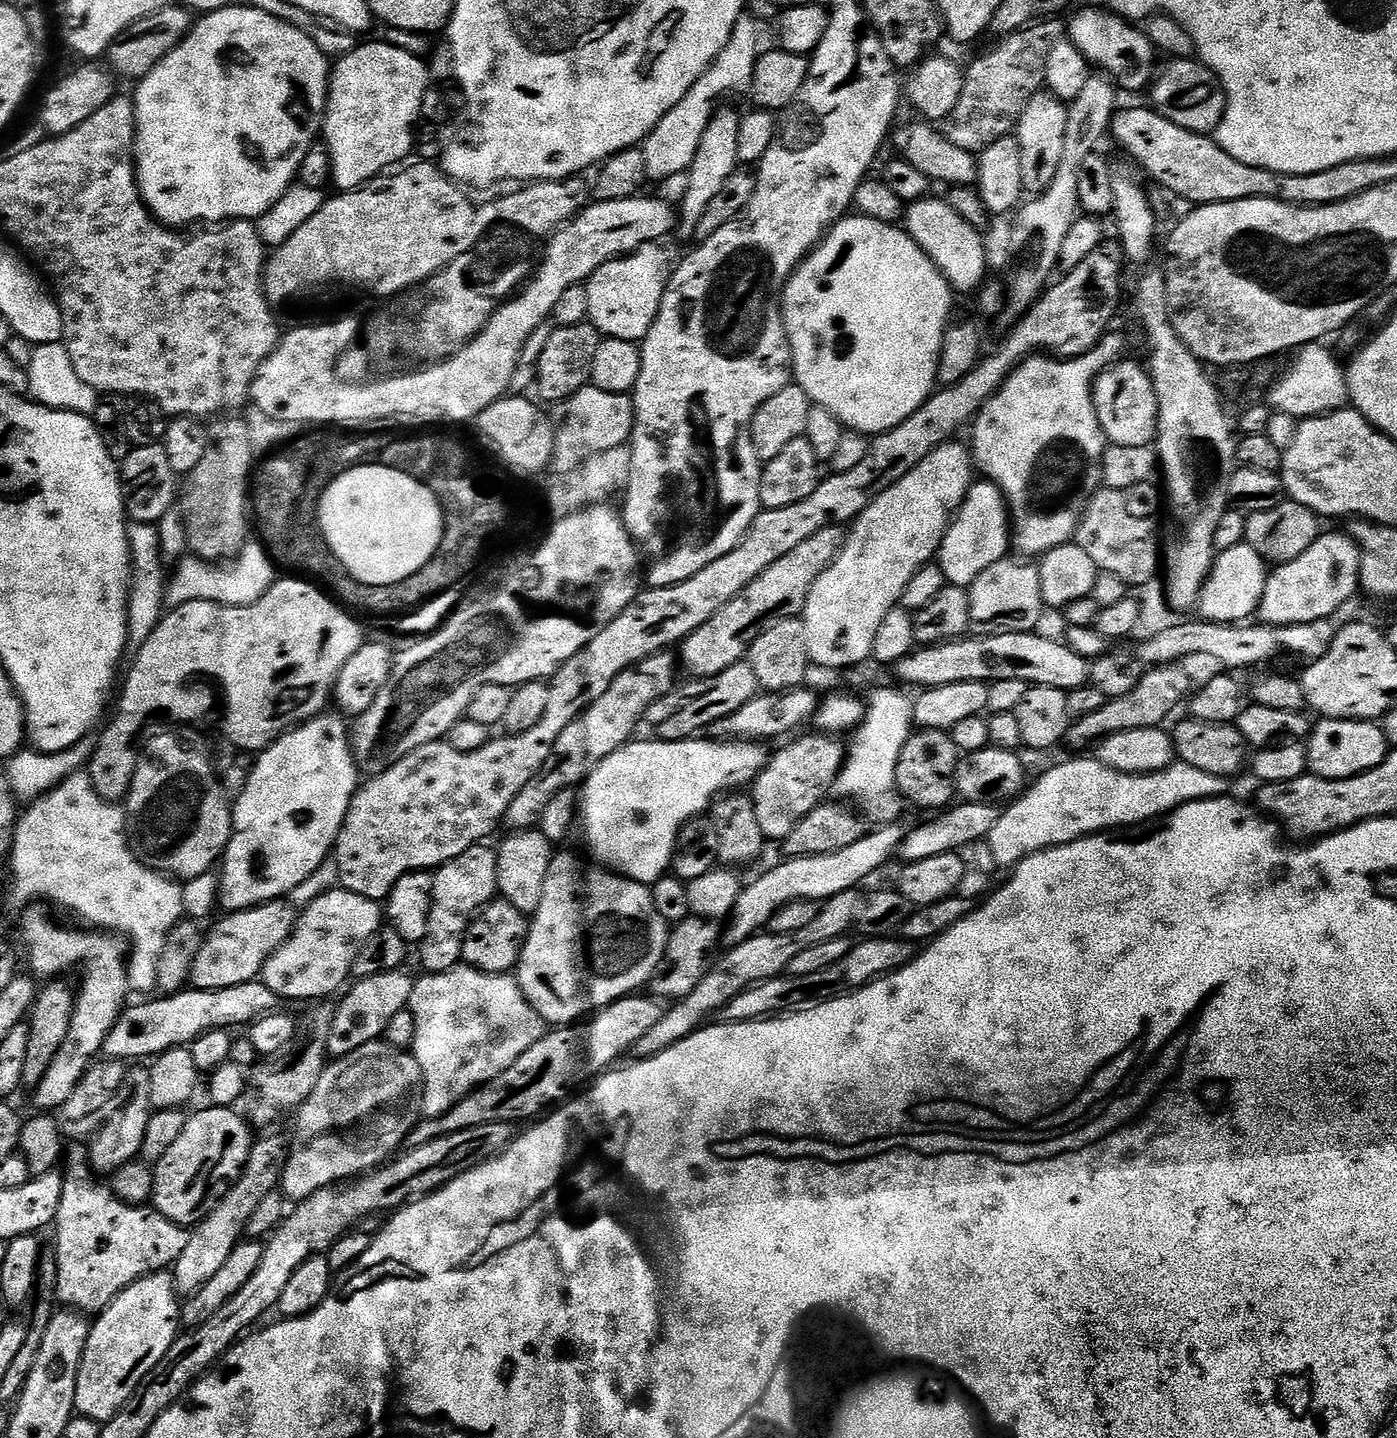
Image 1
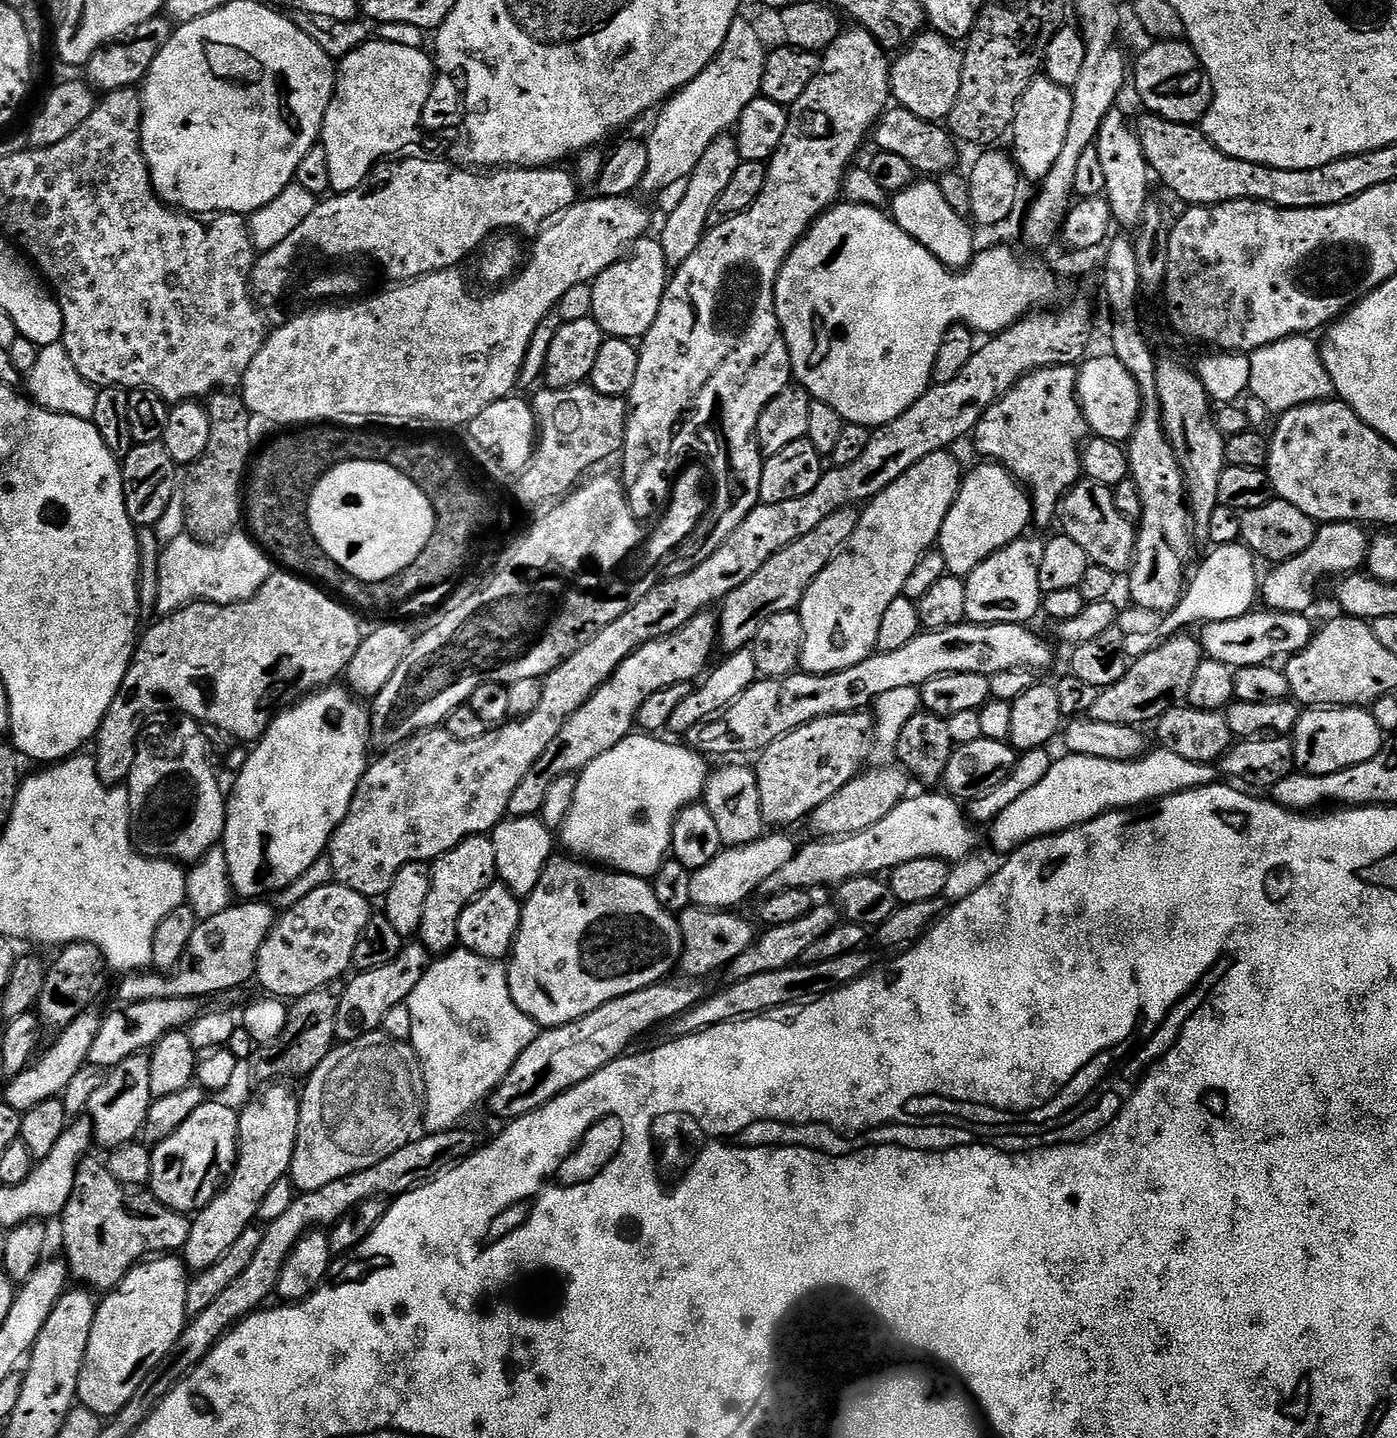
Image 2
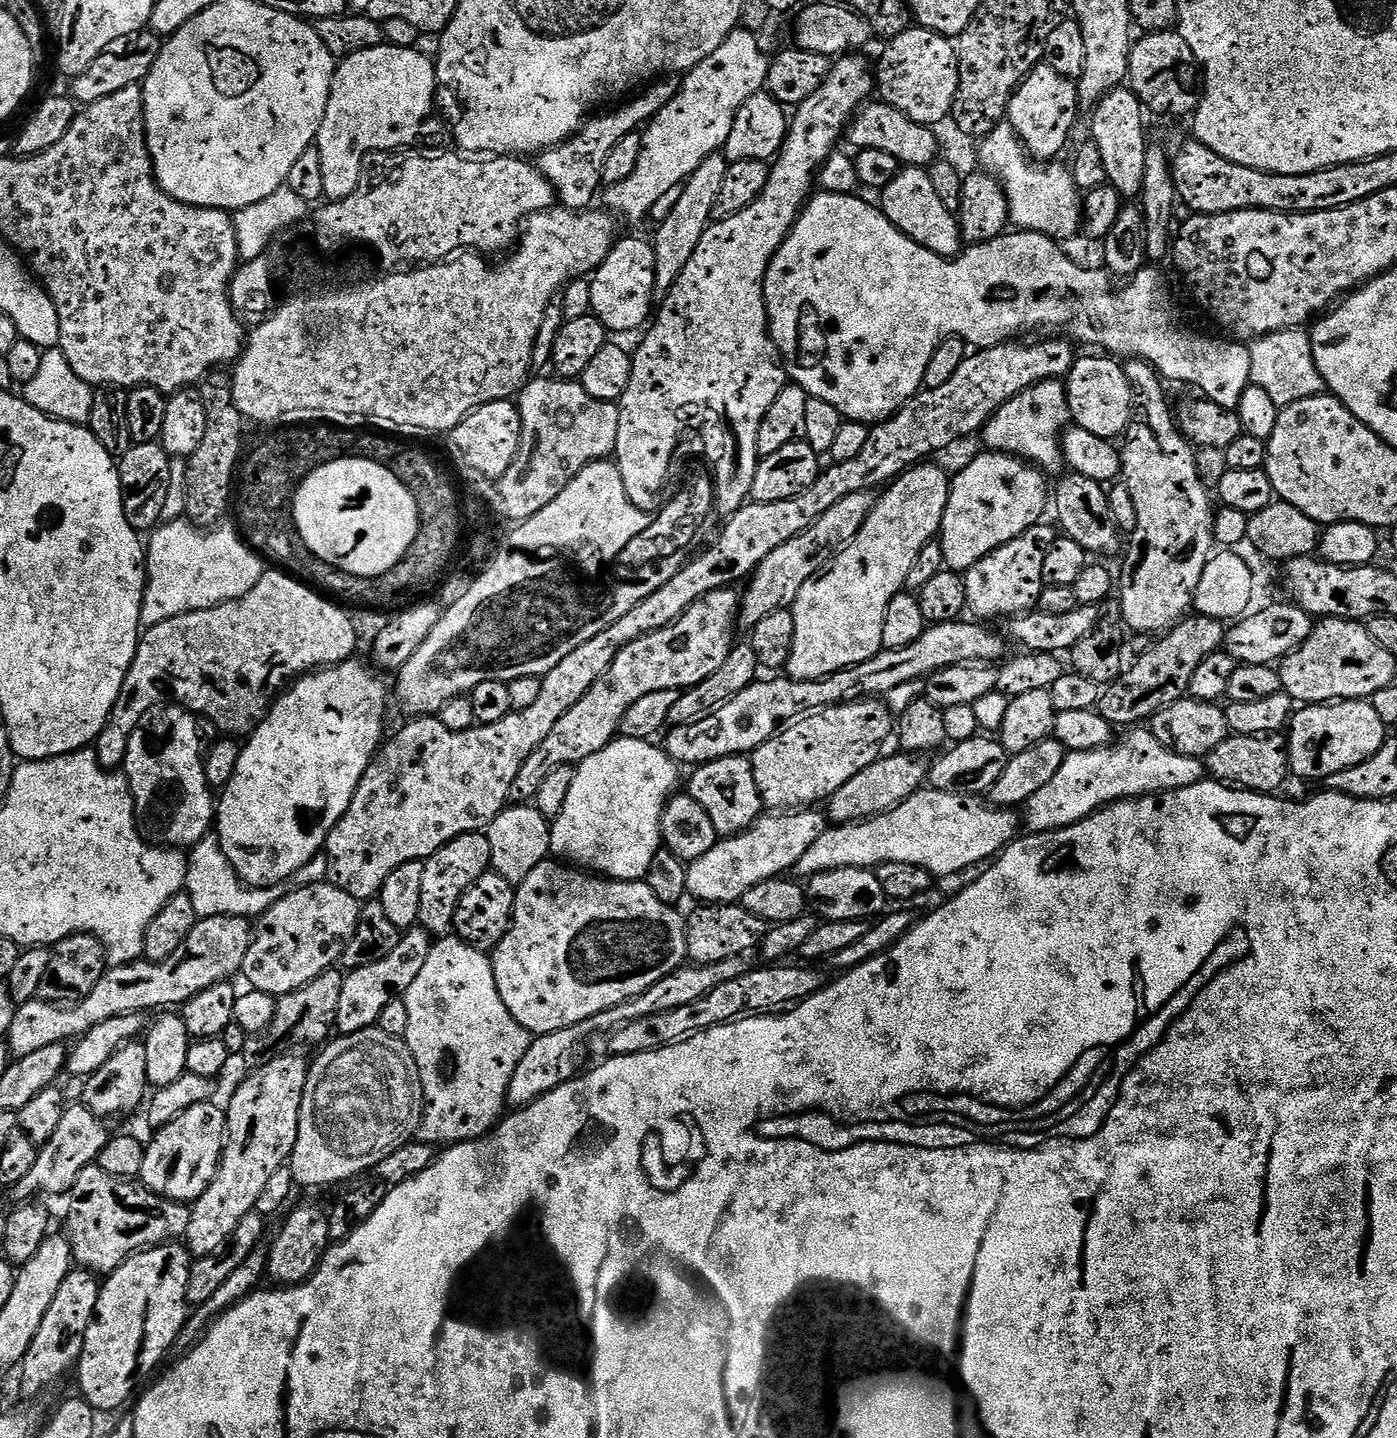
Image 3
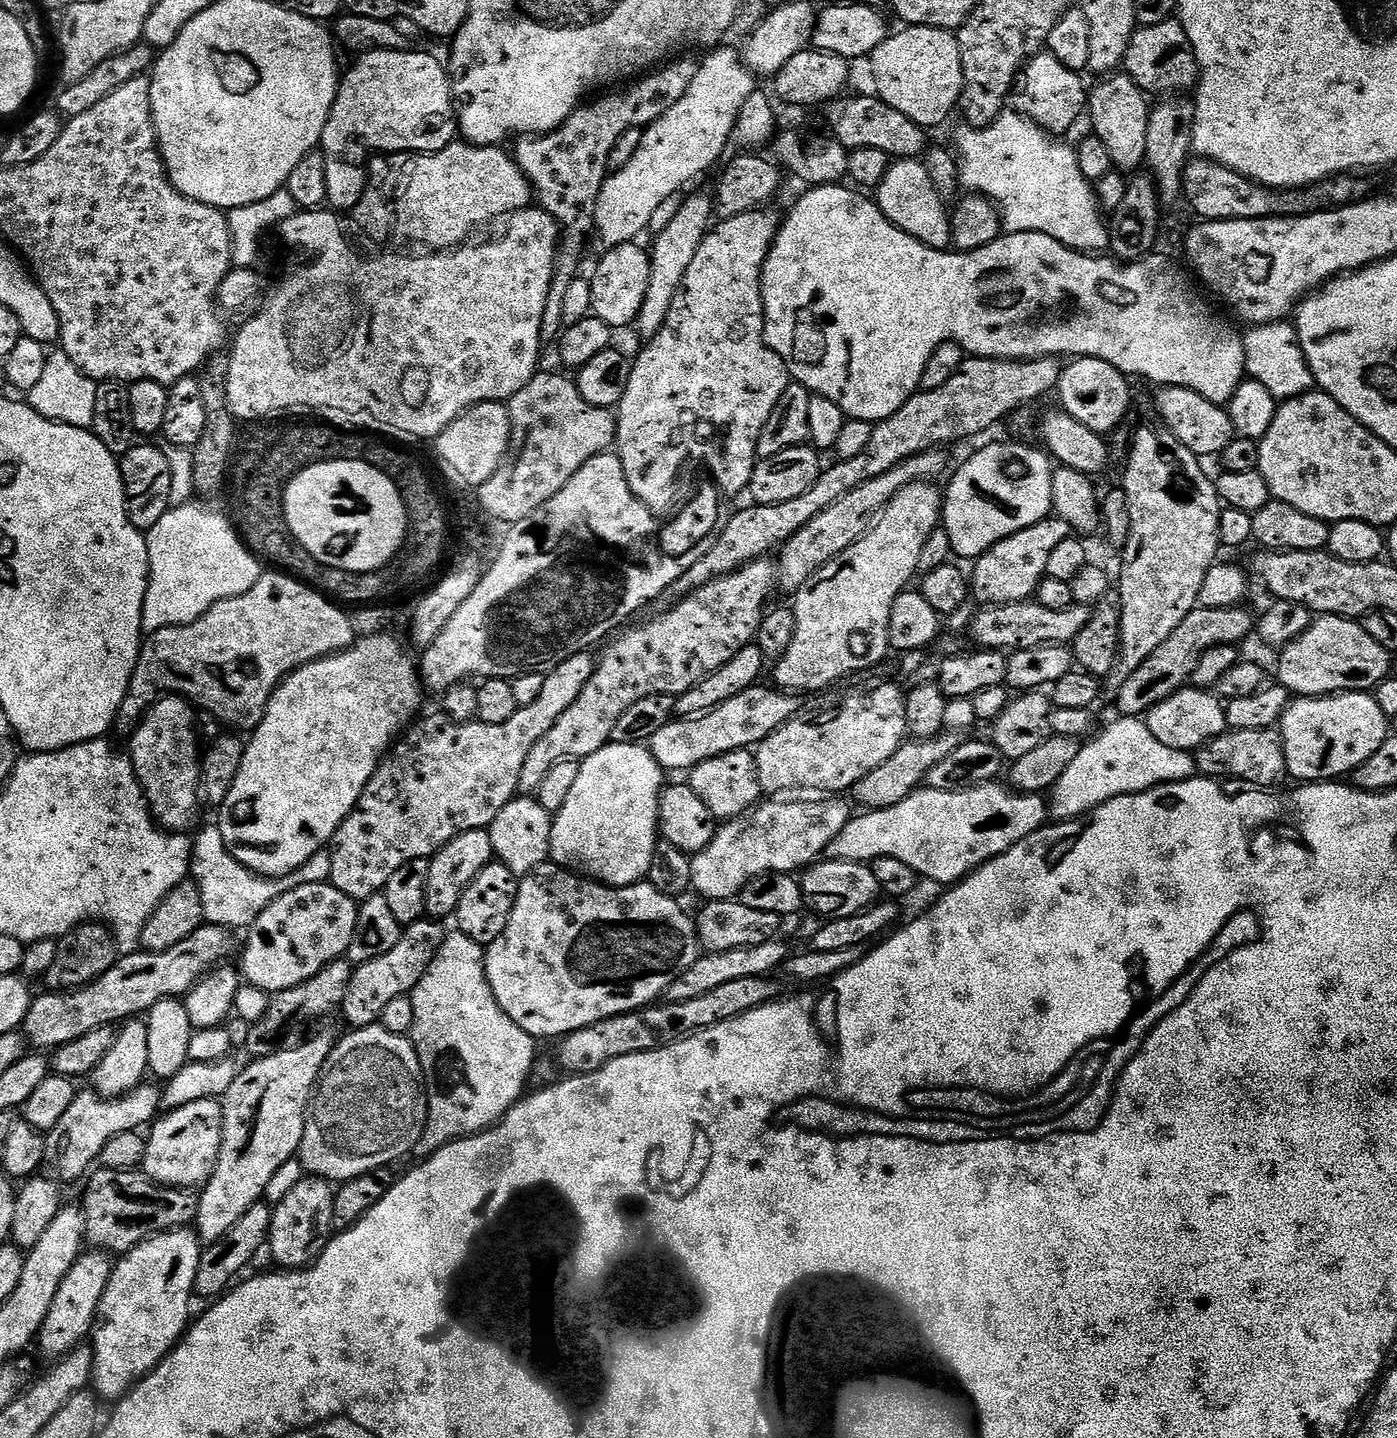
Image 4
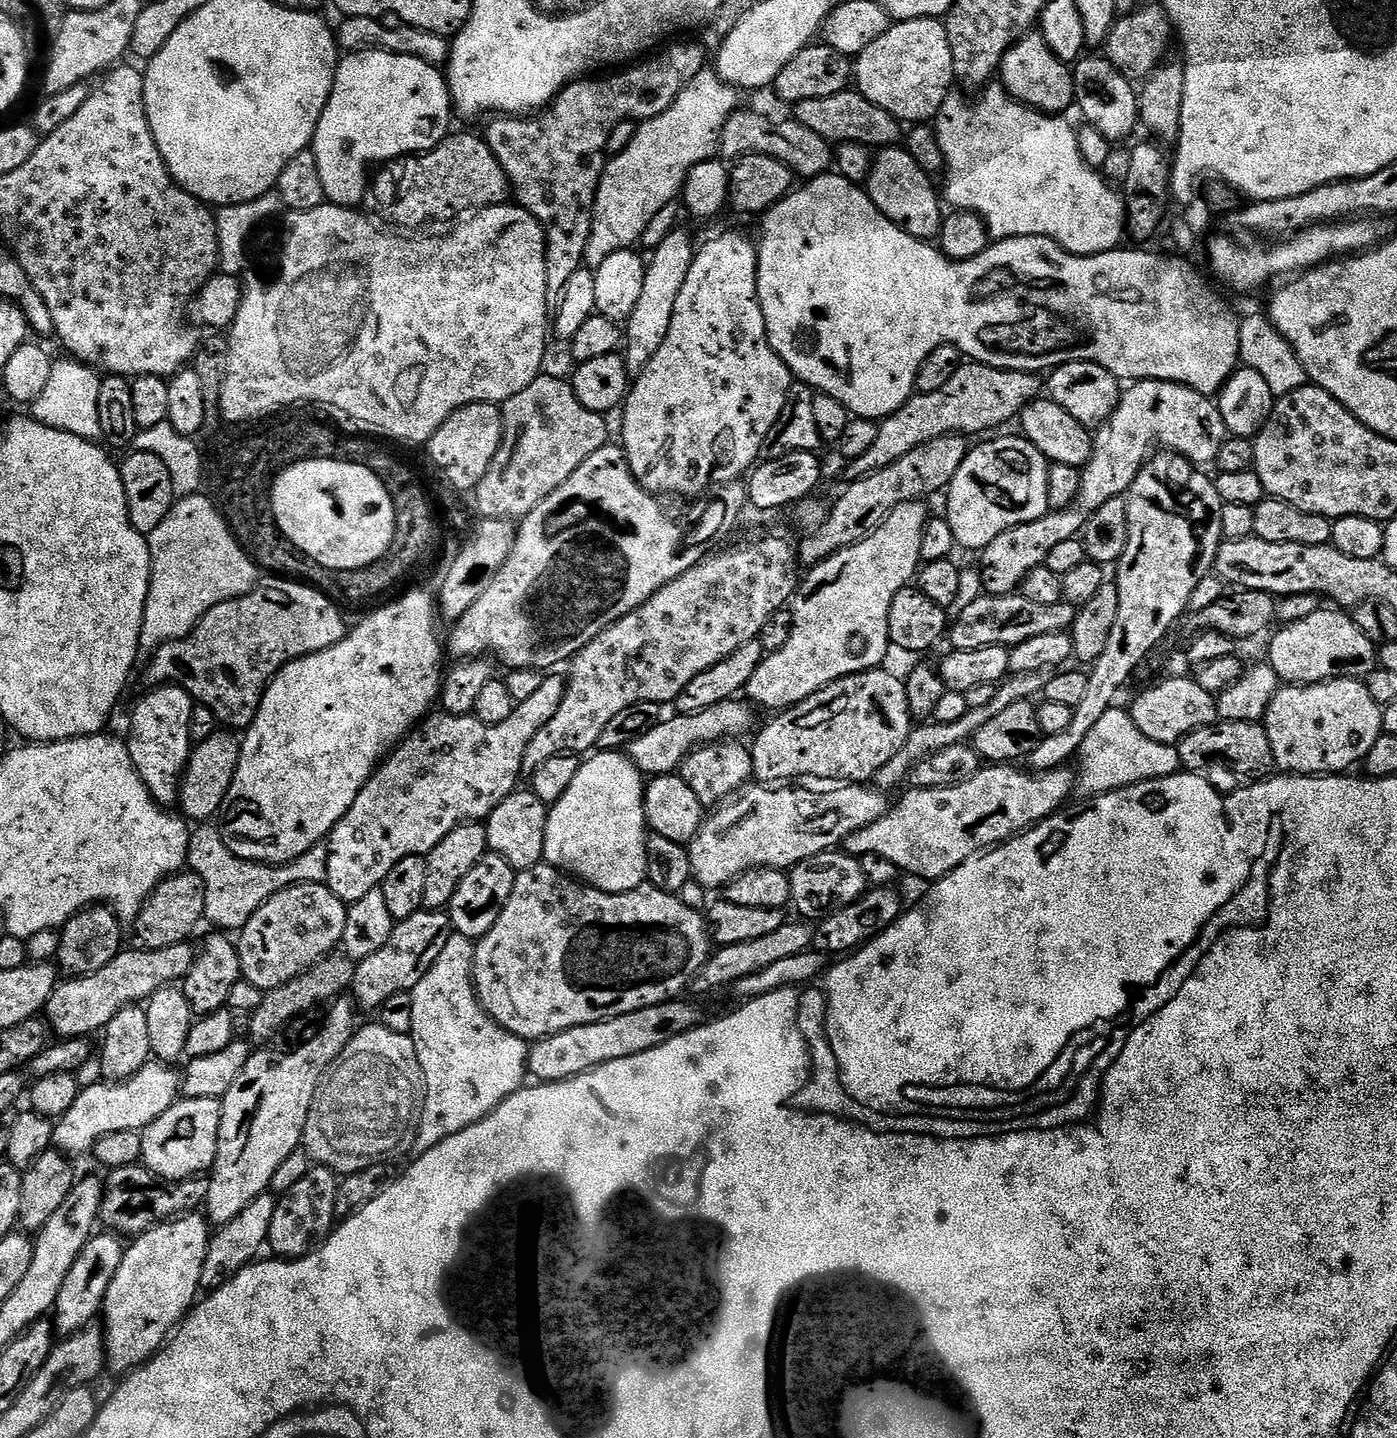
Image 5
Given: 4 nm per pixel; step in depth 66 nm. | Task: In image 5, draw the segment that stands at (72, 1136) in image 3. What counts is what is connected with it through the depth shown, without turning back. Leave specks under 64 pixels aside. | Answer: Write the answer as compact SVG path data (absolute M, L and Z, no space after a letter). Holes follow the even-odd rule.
M149 1062L127 1076L125 1080L99 1082L81 1087L74 1098L74 1106L55 1121L52 1129L52 1142L55 1151L64 1153L69 1158L77 1158L91 1153L92 1148L106 1134L122 1130L143 1133L170 1106L175 1104L182 1086L182 1076L175 1067L164 1062Z

